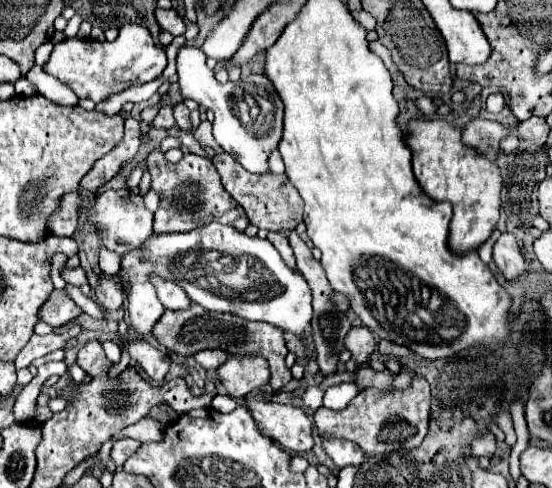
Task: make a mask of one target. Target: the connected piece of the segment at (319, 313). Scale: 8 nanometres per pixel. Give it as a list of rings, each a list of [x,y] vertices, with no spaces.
[[[296,230],[290,232],[288,240],[290,240],[290,246],[292,246],[292,250],[294,250],[298,270],[300,270],[300,274],[306,278],[306,282],[308,282],[308,286],[310,286],[310,290],[312,290],[312,298],[314,298],[314,300],[312,300],[314,316],[312,316],[312,322],[310,322],[310,324],[312,324],[312,336],[314,336],[314,346],[316,346],[316,362],[318,362],[320,372],[322,372],[324,376],[332,376],[332,374],[336,374],[336,366],[338,366],[338,362],[340,362],[340,352],[346,350],[346,348],[344,348],[344,338],[346,338],[348,330],[352,328],[352,322],[350,322],[348,314],[342,314],[342,312],[334,306],[334,302],[332,302],[334,288],[330,286],[330,282],[328,282],[328,278],[326,278],[326,274],[324,274],[320,262],[312,256],[310,248],[300,240],[300,236],[296,234]]]

